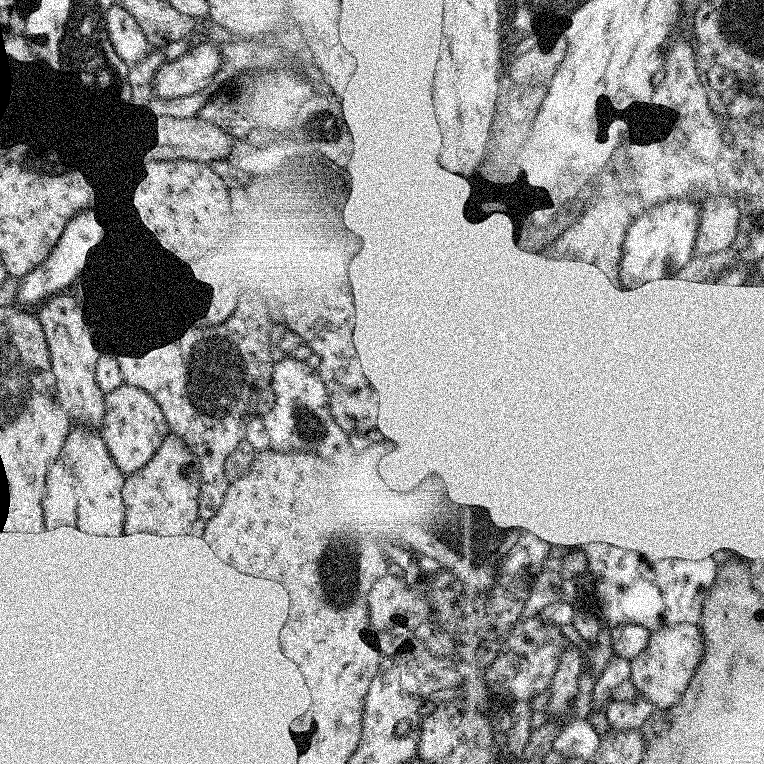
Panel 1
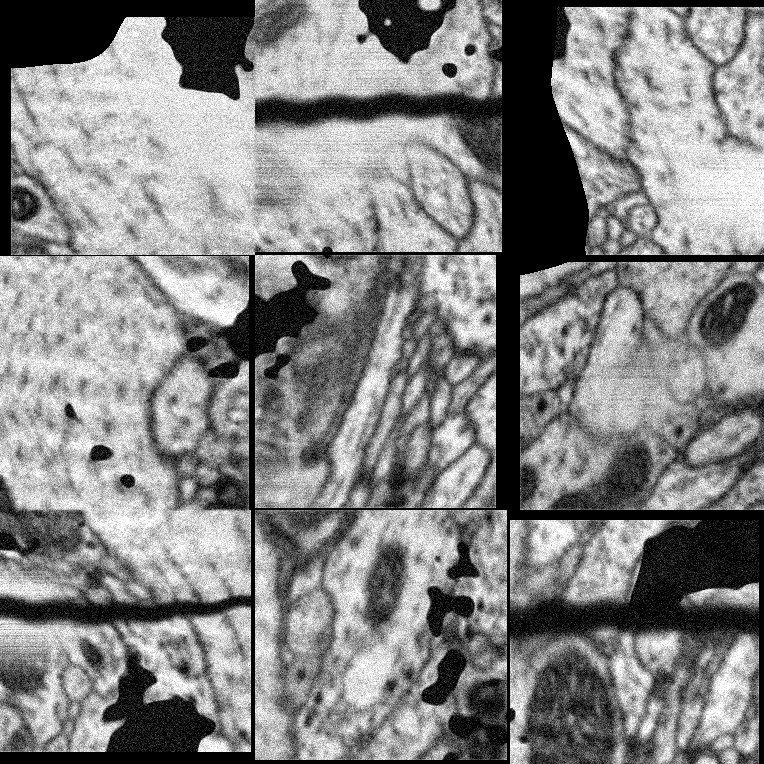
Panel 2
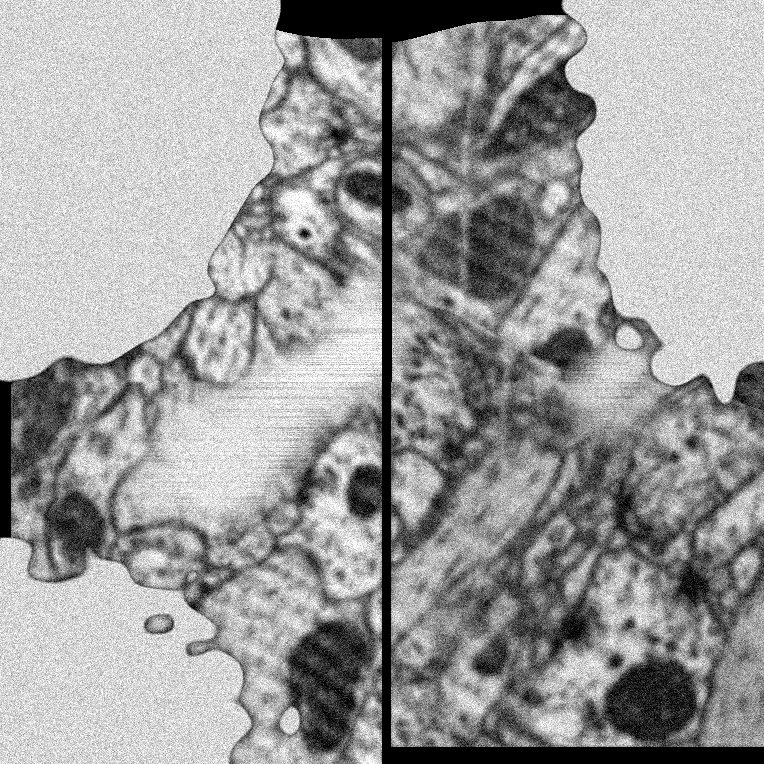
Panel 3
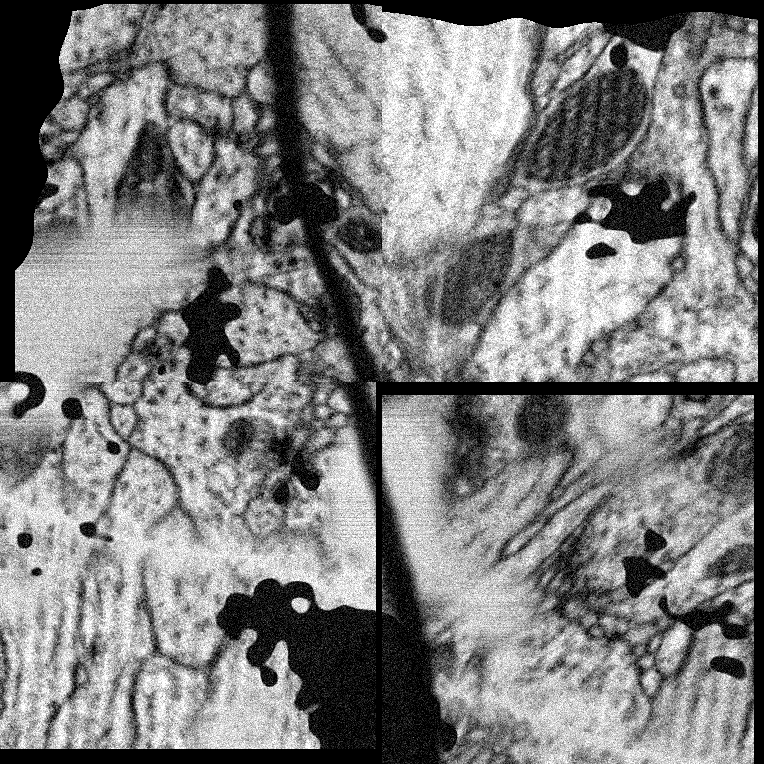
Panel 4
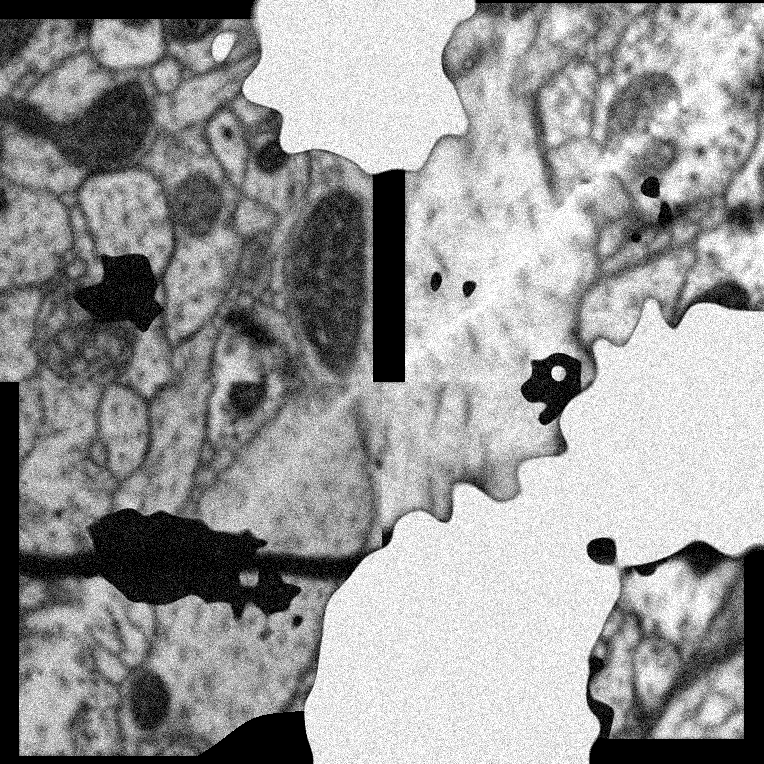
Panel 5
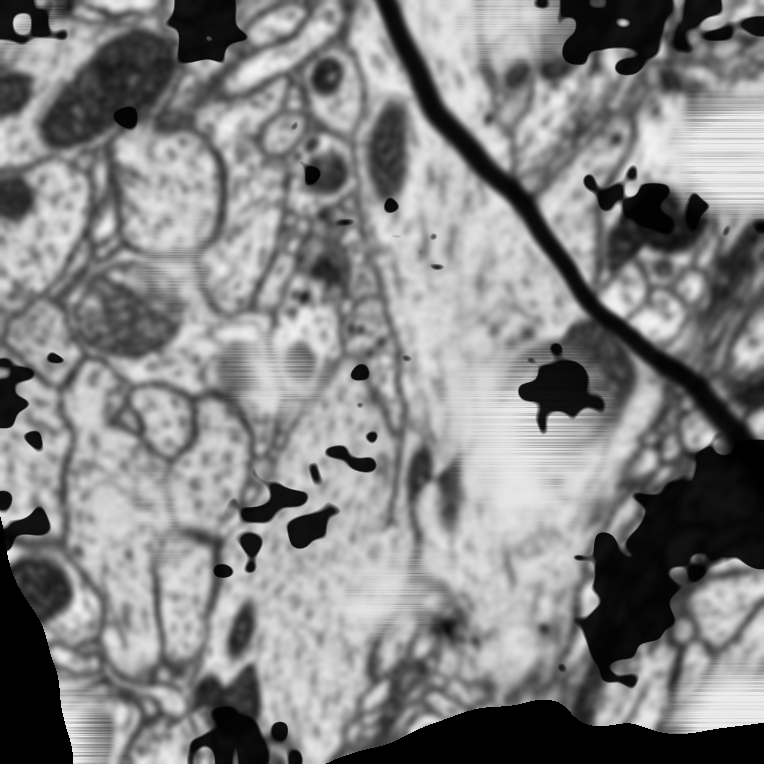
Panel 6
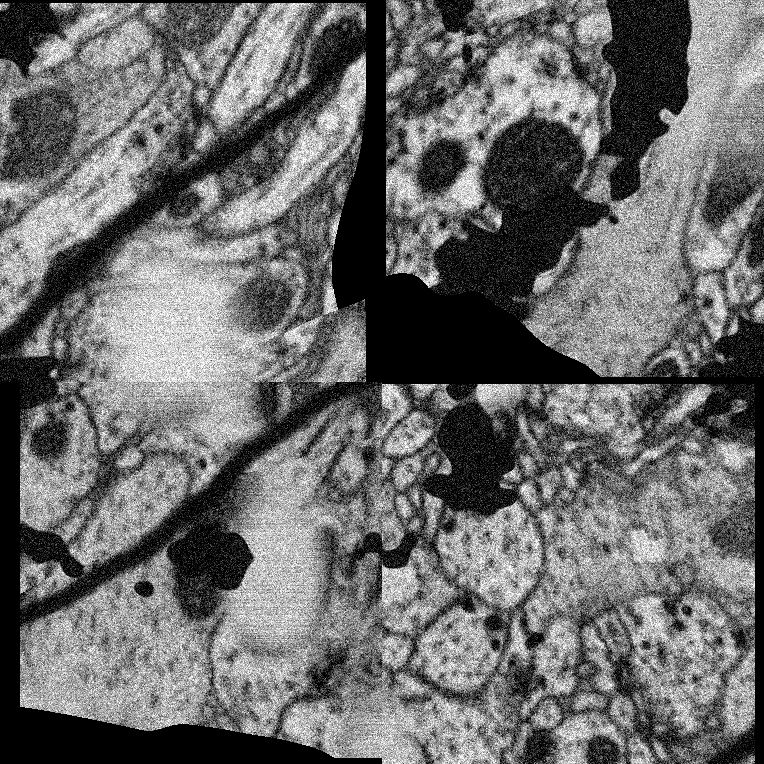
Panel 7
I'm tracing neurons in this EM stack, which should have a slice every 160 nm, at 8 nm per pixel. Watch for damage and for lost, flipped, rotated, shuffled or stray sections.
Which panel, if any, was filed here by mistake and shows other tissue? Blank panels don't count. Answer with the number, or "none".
none

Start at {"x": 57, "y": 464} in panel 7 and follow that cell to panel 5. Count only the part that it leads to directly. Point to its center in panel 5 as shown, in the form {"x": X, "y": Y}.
{"x": 144, "y": 503}

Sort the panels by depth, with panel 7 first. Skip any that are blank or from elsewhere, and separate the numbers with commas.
7, 3, 4, 1, 2, 6, 5

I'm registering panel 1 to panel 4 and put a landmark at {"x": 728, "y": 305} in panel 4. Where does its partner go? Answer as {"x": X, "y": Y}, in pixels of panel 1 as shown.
{"x": 695, "y": 119}

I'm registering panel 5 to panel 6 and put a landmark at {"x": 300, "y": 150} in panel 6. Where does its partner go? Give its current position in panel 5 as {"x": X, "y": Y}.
{"x": 237, "y": 235}

